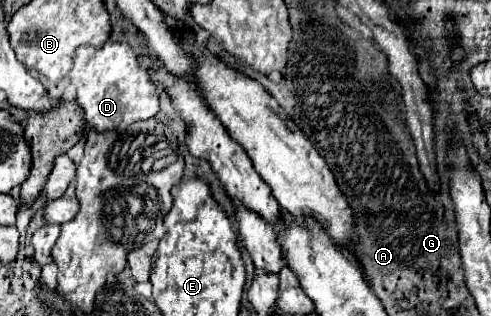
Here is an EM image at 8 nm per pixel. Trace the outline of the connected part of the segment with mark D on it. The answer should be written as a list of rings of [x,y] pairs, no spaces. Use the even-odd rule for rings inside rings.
[[[106,43],[100,49],[80,47],[74,55],[74,65],[70,71],[70,81],[76,85],[76,103],[82,109],[84,121],[96,129],[98,133],[104,131],[124,131],[128,125],[136,121],[146,121],[158,113],[158,91],[156,85],[150,81],[146,69],[138,65],[136,53],[124,43]]]

